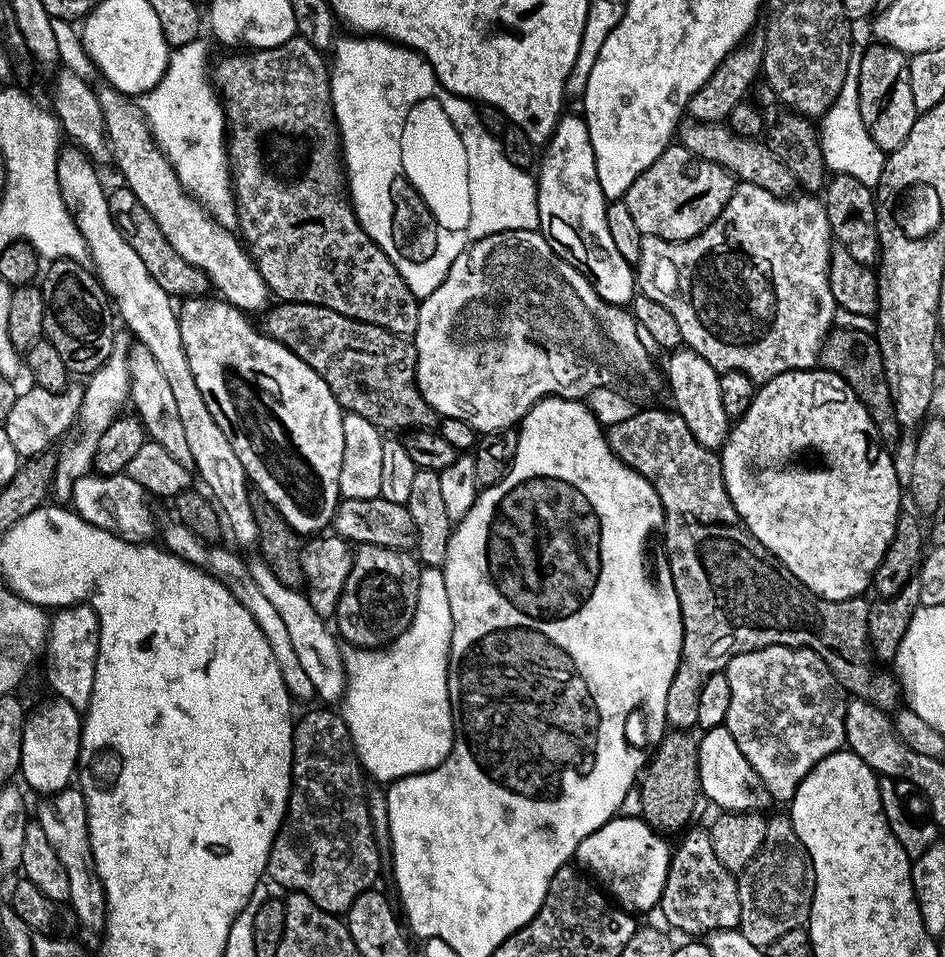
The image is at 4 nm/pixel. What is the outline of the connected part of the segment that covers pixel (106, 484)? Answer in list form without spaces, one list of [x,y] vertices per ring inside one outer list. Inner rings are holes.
[[[89,474],[74,482],[70,504],[88,524],[114,532],[123,540],[148,542],[153,539],[152,531],[155,530],[156,524],[152,521],[152,512],[148,509],[147,502],[149,503],[144,488],[138,486],[138,482],[134,482],[134,478],[126,474],[118,476]]]

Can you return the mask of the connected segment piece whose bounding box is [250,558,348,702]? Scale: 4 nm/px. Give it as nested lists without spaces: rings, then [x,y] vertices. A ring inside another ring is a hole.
[[[256,558],[256,561],[253,559],[250,567],[254,574],[254,582],[258,582],[260,589],[266,593],[266,598],[277,608],[283,625],[287,627],[294,651],[298,654],[298,661],[306,670],[310,681],[313,682],[315,695],[319,699],[343,701],[344,691],[348,685],[348,675],[344,669],[341,641],[330,627],[329,621],[320,616],[318,610],[314,610],[314,606],[310,606],[307,595],[300,588],[291,588],[280,582],[263,559]]]

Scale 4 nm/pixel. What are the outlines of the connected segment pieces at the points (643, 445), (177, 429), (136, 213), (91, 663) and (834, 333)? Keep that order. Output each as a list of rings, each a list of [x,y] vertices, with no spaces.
[[[644,408],[641,412],[640,409],[633,411],[626,422],[607,425],[606,435],[612,453],[650,481],[664,507],[662,529],[664,552],[668,555],[666,566],[672,575],[684,627],[678,670],[666,694],[664,723],[669,729],[695,729],[698,722],[698,700],[706,680],[716,672],[725,671],[728,663],[738,658],[738,654],[766,646],[814,650],[824,659],[826,666],[830,666],[845,692],[855,699],[869,700],[874,706],[885,710],[895,709],[901,703],[899,679],[891,671],[872,672],[874,657],[868,647],[866,626],[869,601],[864,596],[855,596],[849,600],[827,600],[798,582],[798,578],[786,570],[784,563],[770,554],[770,550],[766,550],[766,546],[762,546],[762,542],[758,542],[758,538],[754,538],[754,534],[750,534],[744,527],[738,510],[734,510],[734,502],[730,502],[730,496],[726,494],[719,455],[713,449],[702,446],[702,442],[690,434],[690,426],[686,426],[684,419],[675,410],[668,409],[667,412],[664,408]]]
[[[139,342],[133,343],[128,350],[128,395],[133,404],[135,415],[139,416],[144,426],[147,439],[151,443],[162,446],[182,466],[192,468],[190,445],[186,443],[186,434],[182,427],[182,418],[178,415],[178,405],[170,385],[166,382],[158,362],[154,362],[154,354],[146,350]]]
[[[127,186],[119,187],[108,192],[110,214],[122,234],[122,238],[126,238],[126,242],[130,242],[130,247],[134,249],[134,254],[138,254],[138,258],[142,258],[142,263],[145,264],[150,278],[154,278],[154,282],[158,282],[158,286],[162,286],[162,290],[166,290],[166,294],[170,297],[207,297],[210,285],[206,274],[202,274],[202,270],[190,266],[190,262],[186,262],[186,258],[182,258],[178,254],[178,250],[174,250],[174,246],[170,246],[170,242],[166,242],[162,230],[158,230],[158,222],[154,222],[154,218],[150,218],[150,210],[146,210],[146,206],[142,206],[142,202],[138,202],[138,198],[134,198],[132,191]]]
[[[69,604],[61,607],[57,616],[51,617],[48,625],[46,656],[52,659],[48,668],[48,680],[57,697],[70,702],[76,709],[87,709],[94,690],[94,670],[98,658],[100,623],[96,612],[89,604]]]
[[[836,326],[824,337],[820,346],[819,367],[823,371],[842,378],[850,390],[862,402],[862,406],[870,414],[880,439],[885,445],[892,443],[902,435],[898,418],[894,414],[894,402],[890,398],[890,386],[886,386],[886,370],[882,366],[882,350],[878,350],[878,342],[871,331],[863,332],[860,326]]]

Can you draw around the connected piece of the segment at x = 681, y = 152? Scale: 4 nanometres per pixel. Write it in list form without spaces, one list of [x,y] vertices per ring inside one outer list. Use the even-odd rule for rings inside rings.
[[[676,142],[665,148],[643,174],[634,178],[623,200],[641,236],[689,240],[702,234],[702,230],[706,230],[706,226],[710,226],[710,222],[722,214],[736,186],[737,181],[722,166],[690,154],[690,150]]]

